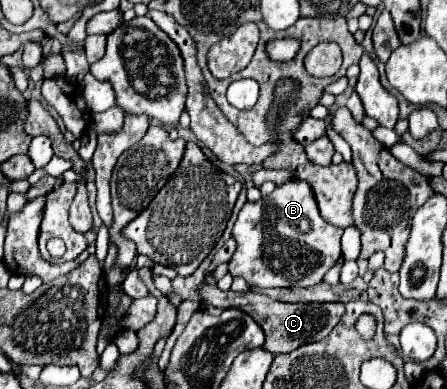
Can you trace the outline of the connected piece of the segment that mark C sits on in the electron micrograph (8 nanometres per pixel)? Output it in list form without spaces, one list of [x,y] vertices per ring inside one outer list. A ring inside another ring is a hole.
[[[204,283],[200,287],[200,297],[202,297],[202,303],[210,303],[214,307],[220,307],[220,309],[236,307],[236,309],[248,313],[264,329],[264,333],[266,333],[264,347],[272,355],[290,353],[304,343],[322,341],[336,327],[336,323],[340,321],[340,317],[344,313],[344,303],[340,303],[340,301],[336,301],[336,303],[282,303],[282,301],[274,301],[266,295],[254,293],[254,291],[246,291],[246,293],[220,291],[216,285],[208,285],[208,283]]]

